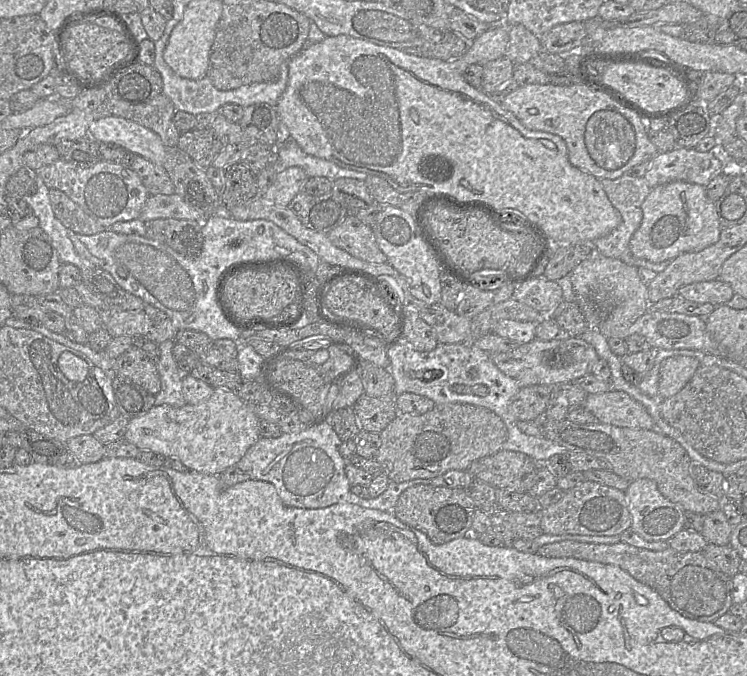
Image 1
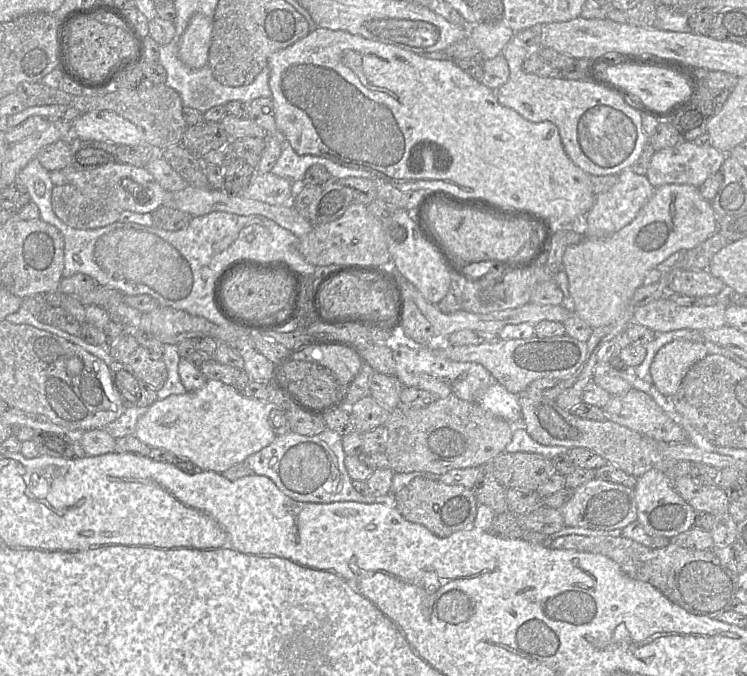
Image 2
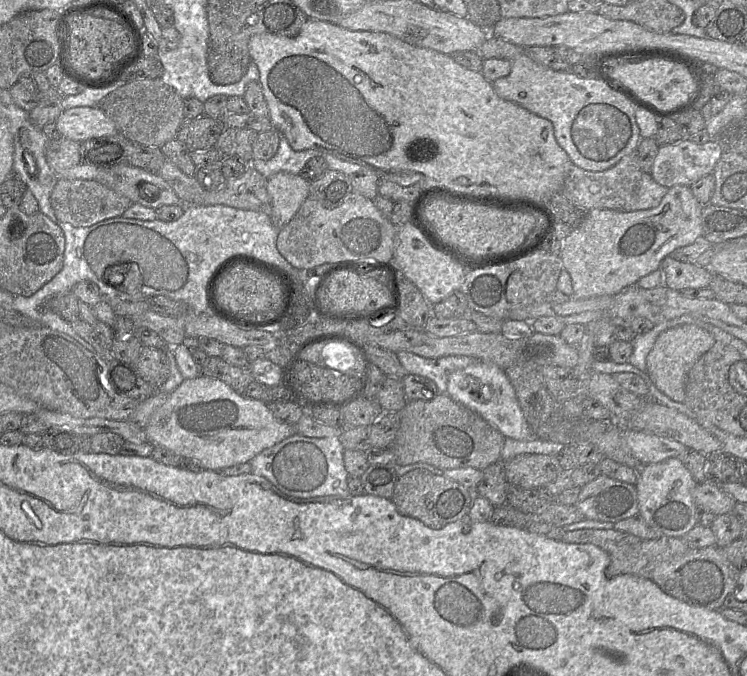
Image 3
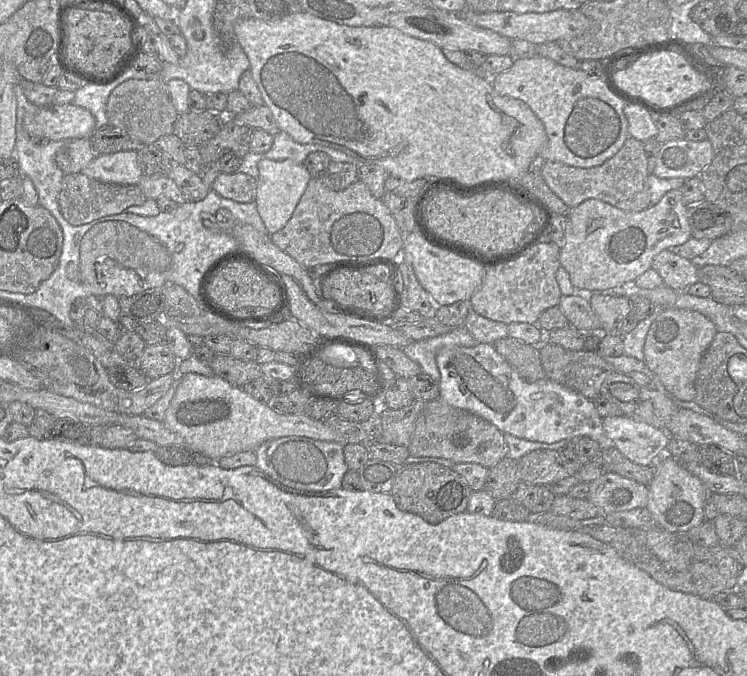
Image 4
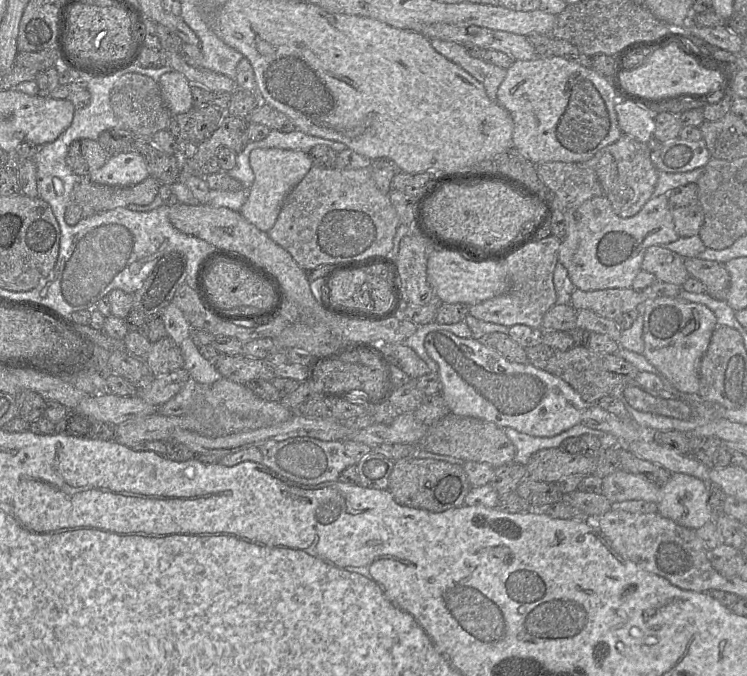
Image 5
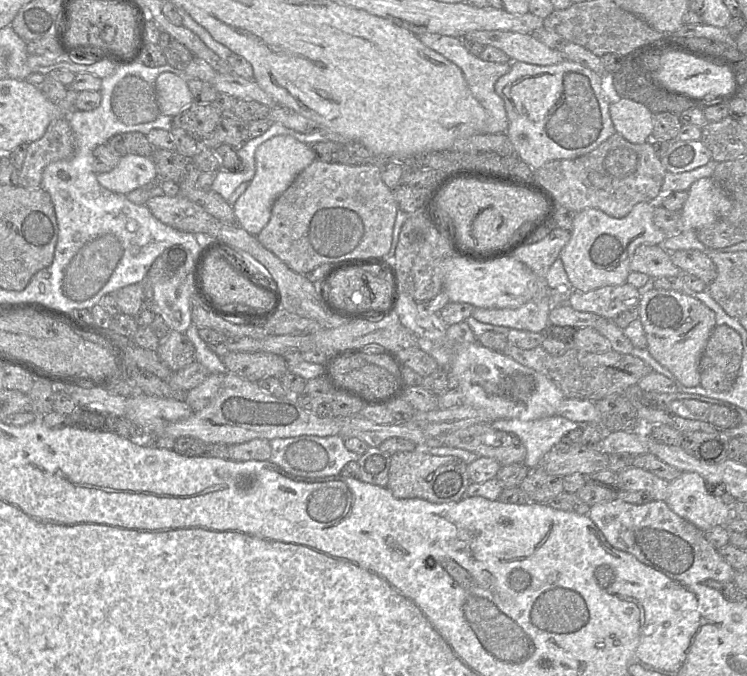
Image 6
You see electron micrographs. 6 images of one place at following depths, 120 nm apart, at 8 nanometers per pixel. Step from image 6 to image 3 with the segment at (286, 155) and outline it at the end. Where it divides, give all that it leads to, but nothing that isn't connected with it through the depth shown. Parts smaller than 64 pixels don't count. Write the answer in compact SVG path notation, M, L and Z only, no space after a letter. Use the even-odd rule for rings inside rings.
M278 172L267 179L273 225L281 229L309 197L309 184L300 175Z

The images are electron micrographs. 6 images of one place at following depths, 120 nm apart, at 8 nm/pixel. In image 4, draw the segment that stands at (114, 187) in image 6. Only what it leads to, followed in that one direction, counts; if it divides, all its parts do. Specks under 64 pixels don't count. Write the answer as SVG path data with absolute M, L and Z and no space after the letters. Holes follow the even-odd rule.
M136 151L96 156L80 173L93 180L116 185L137 185L143 176Z

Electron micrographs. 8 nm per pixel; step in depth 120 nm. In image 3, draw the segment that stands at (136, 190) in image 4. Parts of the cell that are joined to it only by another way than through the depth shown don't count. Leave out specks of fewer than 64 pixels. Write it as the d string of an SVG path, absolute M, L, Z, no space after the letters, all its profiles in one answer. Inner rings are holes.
M59 178L51 193L50 204L58 220L74 227L90 227L103 220L122 216L133 202L95 180Z

